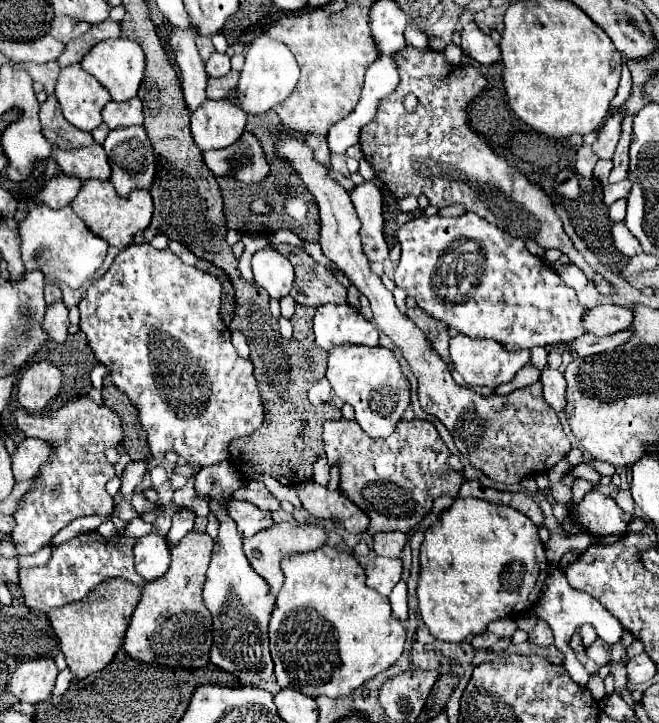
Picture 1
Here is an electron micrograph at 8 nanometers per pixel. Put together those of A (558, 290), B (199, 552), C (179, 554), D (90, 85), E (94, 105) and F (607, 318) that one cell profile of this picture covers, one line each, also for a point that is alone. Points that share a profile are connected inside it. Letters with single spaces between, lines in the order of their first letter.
A
B C
D E
F

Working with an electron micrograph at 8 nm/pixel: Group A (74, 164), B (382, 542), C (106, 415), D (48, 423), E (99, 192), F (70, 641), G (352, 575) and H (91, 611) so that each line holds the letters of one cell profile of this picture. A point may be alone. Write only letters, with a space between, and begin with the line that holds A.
A
B
C D
E
F H
G

